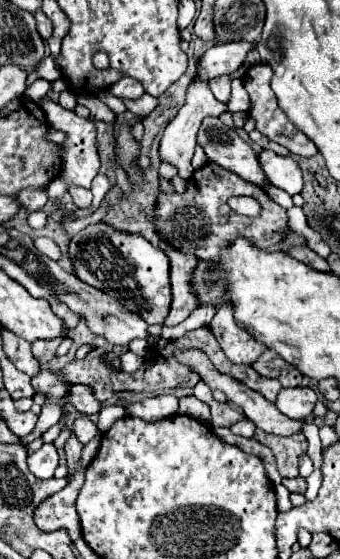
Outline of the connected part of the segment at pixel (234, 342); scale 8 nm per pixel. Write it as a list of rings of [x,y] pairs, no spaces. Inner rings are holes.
[[[224,300],[210,322],[210,330],[214,332],[220,348],[234,364],[254,364],[254,360],[266,350],[264,344],[256,342],[254,336],[244,332],[234,322],[234,310],[228,300]]]

